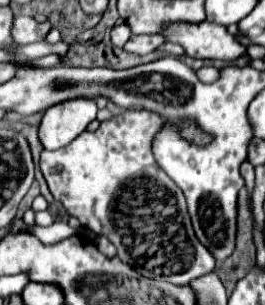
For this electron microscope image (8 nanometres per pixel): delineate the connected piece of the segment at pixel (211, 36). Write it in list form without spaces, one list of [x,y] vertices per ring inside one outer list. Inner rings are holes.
[[[173,22],[171,26],[163,26],[159,32],[167,42],[181,44],[183,50],[191,58],[211,58],[233,62],[241,54],[245,54],[245,46],[241,46],[225,26],[213,22],[199,22],[199,24],[185,24]]]

